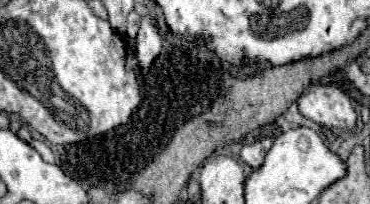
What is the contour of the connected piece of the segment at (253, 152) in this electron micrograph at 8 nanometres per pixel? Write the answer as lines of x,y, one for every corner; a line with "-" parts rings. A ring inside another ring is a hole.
261,137
261,139
251,141
251,143
249,143
249,141
243,141
239,155
241,155
241,159
243,159
247,165
251,165
251,167
255,169
255,167
259,167
259,165
263,163
263,157
265,157
265,153
269,151
271,143
273,143
271,137

